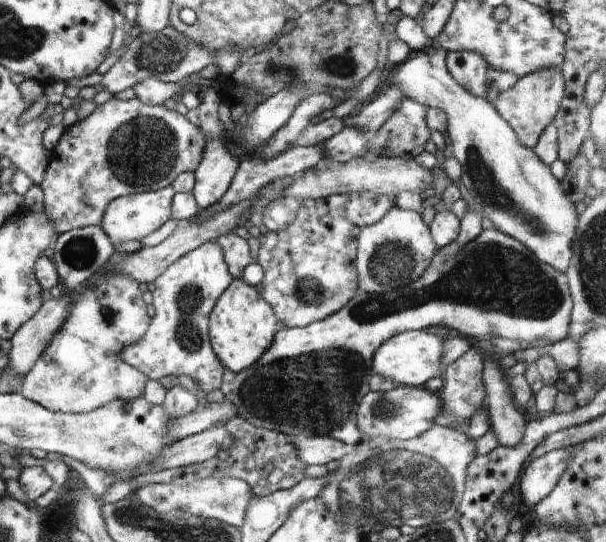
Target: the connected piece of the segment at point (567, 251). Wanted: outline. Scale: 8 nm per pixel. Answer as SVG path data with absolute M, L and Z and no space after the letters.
M433 46L429 51L416 53L412 59L399 64L388 64L392 70L388 80L396 86L406 98L437 108L447 115L447 143L452 145L453 156L462 167L460 181L468 188L474 201L482 207L483 215L492 221L492 227L527 247L541 262L548 264L560 273L565 274L573 254L572 242L578 225L578 216L574 204L565 194L561 182L554 178L550 168L536 155L533 148L524 147L516 132L496 111L492 103L481 97L468 93L448 71L445 57L447 51L440 46Z

